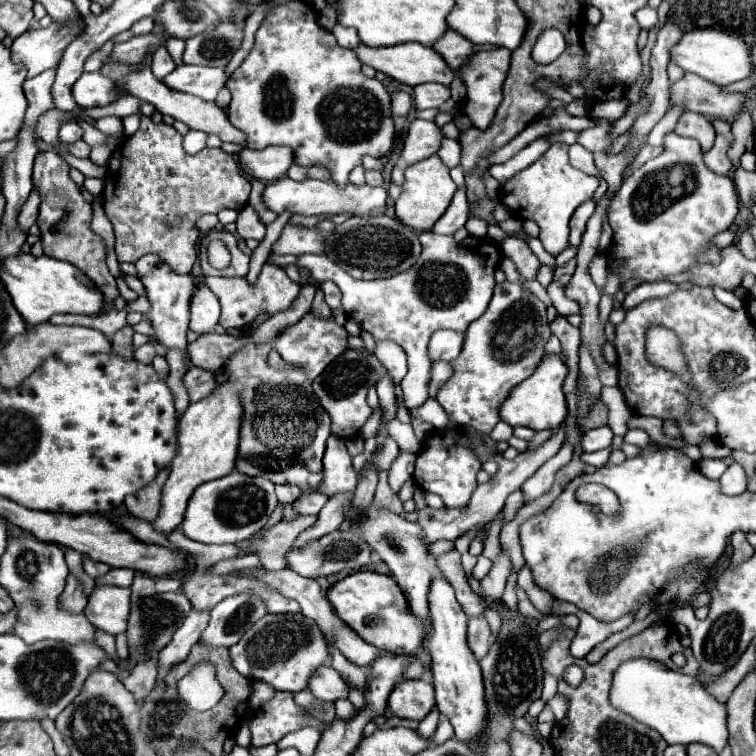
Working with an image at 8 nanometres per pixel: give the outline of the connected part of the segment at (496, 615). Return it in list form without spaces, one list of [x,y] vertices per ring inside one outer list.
[[[486,602],[486,604],[488,604],[488,608],[486,608],[484,616],[488,618],[492,634],[496,636],[496,634],[498,634],[498,632],[500,631],[500,626],[502,625],[502,618],[500,618],[500,612],[496,612],[496,610],[492,608],[492,602]]]

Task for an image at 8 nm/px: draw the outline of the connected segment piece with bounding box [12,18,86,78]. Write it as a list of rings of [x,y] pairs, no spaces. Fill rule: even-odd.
[[[84,18],[76,22],[52,22],[48,28],[28,30],[12,44],[12,60],[28,68],[28,78],[48,68],[56,68],[66,46],[86,28]]]

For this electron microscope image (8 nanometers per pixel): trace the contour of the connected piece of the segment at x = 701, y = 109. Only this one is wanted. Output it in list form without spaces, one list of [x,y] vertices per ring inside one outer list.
[[[688,72],[682,80],[670,86],[670,104],[684,106],[684,110],[692,110],[710,118],[732,120],[732,116],[744,108],[746,94],[726,92],[724,88]]]

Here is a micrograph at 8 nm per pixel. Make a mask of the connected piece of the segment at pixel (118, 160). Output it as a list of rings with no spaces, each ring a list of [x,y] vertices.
[[[142,116],[136,134],[128,136],[110,156],[104,176],[102,204],[116,232],[118,262],[136,262],[144,254],[158,254],[178,274],[188,274],[196,262],[200,232],[196,220],[202,214],[226,206],[244,208],[250,180],[242,174],[234,154],[222,148],[204,148],[190,156],[182,148],[182,136],[174,126]]]

